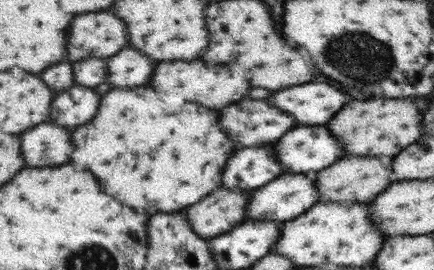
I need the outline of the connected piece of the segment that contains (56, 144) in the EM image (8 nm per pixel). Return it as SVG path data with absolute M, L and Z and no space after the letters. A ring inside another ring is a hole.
M44 122L20 133L22 153L30 167L62 165L72 157L71 128Z

